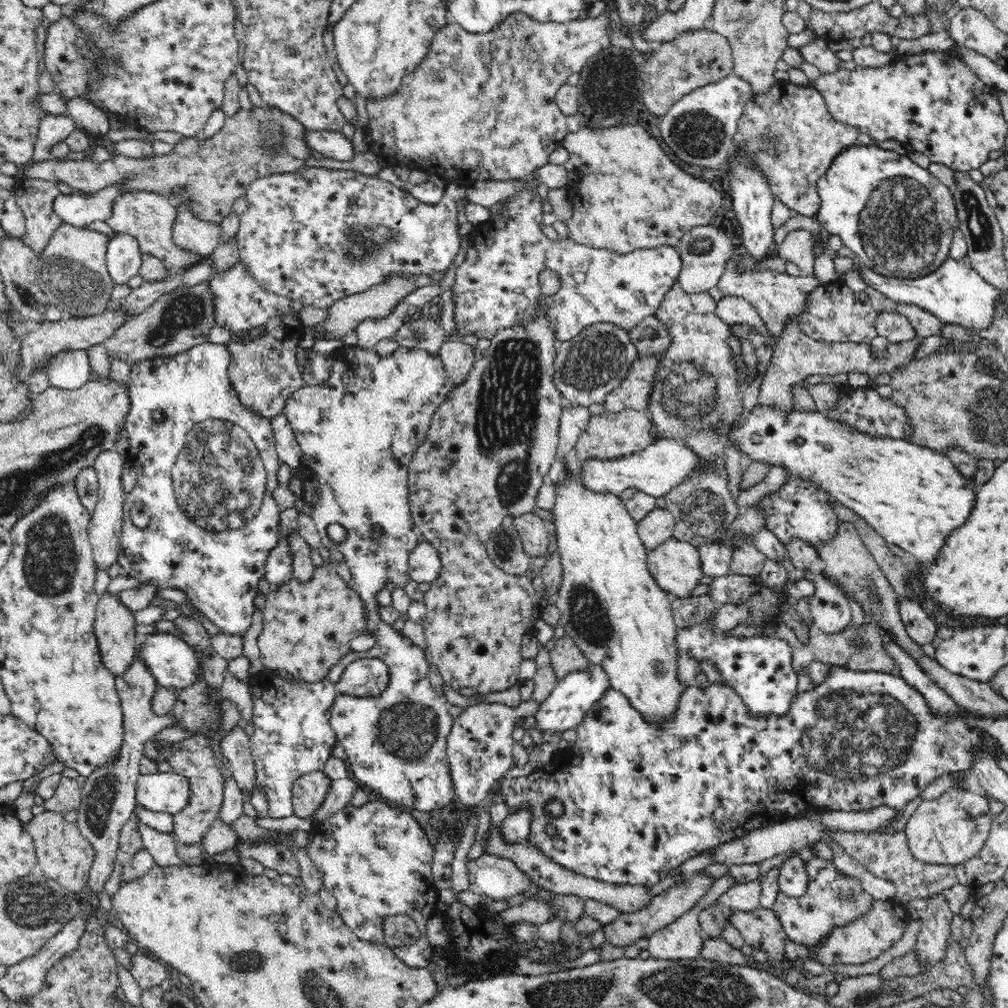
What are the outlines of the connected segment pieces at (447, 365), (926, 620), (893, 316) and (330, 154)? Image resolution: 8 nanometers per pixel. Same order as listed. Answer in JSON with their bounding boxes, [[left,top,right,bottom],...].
[[437,339,478,386],[899,597,937,644],[875,311,918,344],[304,129,354,162]]

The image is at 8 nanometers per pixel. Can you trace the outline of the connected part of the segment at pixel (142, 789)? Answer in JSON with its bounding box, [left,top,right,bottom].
[135,770,190,816]

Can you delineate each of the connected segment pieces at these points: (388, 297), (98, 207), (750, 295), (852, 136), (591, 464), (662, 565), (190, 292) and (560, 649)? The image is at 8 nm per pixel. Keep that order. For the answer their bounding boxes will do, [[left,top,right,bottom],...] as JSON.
[[320,275,416,346],[54,184,124,228],[718,259,824,335],[721,75,858,217],[579,438,701,498],[647,537,705,601],[101,283,216,365],[549,635,591,681]]

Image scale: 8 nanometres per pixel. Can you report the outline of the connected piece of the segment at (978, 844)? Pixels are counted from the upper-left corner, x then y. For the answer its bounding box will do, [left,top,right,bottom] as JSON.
[904,788,994,867]

